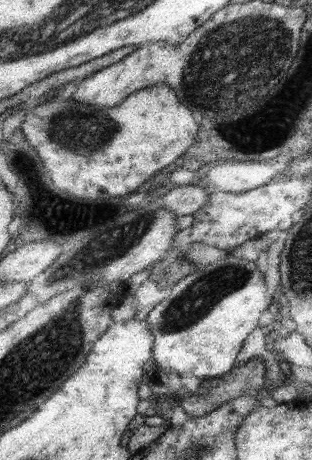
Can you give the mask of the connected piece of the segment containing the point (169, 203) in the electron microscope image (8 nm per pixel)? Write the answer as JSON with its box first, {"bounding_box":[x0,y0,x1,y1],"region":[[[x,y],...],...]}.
{"bounding_box":[160,180,209,217],"region":[[[202,180],[192,185],[177,186],[160,199],[160,206],[174,212],[176,217],[194,215],[206,205],[209,195],[206,191]]]}

